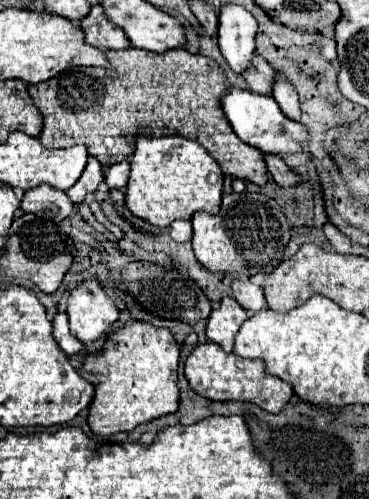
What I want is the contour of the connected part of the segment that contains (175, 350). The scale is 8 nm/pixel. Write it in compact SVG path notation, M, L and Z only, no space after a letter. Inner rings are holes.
M133 321L109 333L105 347L97 355L87 355L83 367L79 369L81 377L95 385L95 397L89 407L89 427L101 437L109 437L119 431L133 431L137 425L151 419L175 413L179 407L179 385L177 385L177 367L179 367L181 345L175 341L173 333L165 327L155 327L147 321Z

